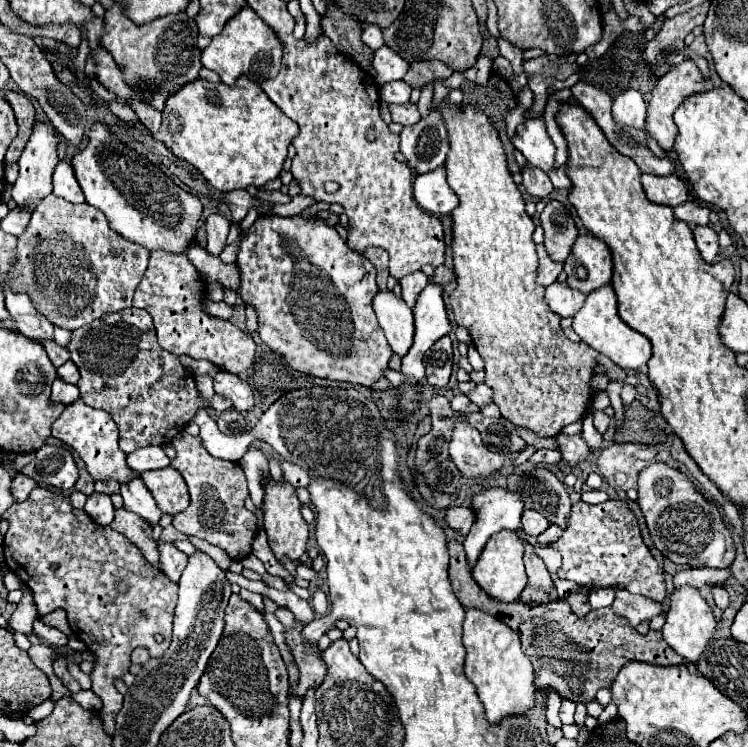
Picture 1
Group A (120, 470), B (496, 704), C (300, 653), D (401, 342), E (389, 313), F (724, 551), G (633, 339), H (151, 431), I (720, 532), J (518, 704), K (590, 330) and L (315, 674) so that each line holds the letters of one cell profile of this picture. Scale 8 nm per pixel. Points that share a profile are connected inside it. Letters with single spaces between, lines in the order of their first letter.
A
B J
C L
D E
F I
G K
H

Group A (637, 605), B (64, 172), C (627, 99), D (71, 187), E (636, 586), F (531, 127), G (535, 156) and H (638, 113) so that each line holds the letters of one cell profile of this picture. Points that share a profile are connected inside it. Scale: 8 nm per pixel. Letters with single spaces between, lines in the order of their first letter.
A
B D
C H
E
F G

